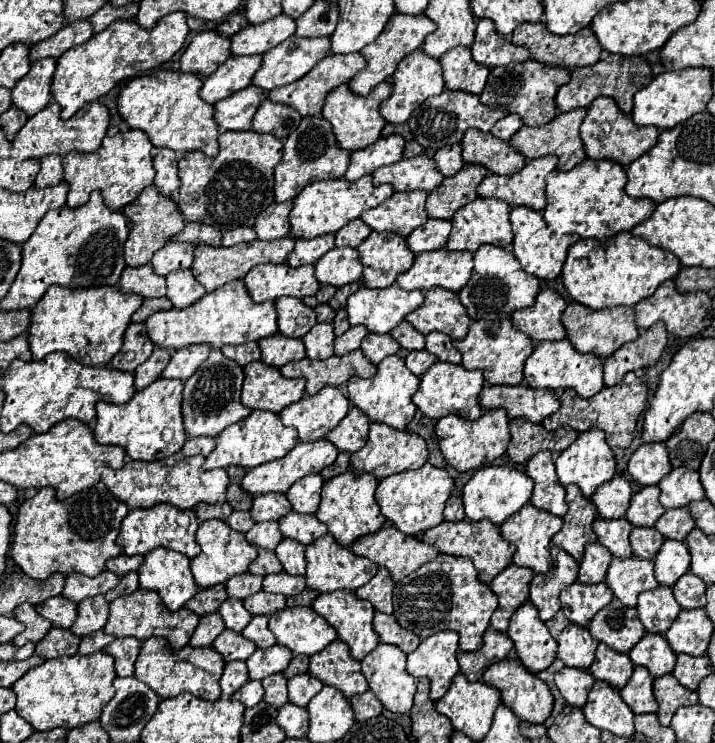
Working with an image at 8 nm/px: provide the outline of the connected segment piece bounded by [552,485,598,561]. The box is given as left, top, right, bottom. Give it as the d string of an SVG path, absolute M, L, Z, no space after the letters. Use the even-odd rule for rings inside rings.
M576 485L566 487L566 503L568 513L564 515L564 525L556 533L552 543L556 543L556 547L564 549L568 555L580 561L586 545L596 541L592 523L598 513L594 503L590 499L584 499L584 495L580 495L580 489Z

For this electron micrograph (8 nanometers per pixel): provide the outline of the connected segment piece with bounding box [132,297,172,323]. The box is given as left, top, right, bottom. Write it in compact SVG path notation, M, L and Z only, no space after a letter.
M160 297L160 299L144 299L142 305L140 305L140 309L132 315L132 321L134 323L144 323L152 313L166 311L170 307L172 307L172 303L166 297Z

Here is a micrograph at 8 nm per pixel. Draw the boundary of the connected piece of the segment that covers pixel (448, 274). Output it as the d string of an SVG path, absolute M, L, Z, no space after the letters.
M426 251L416 255L414 265L396 277L400 289L428 291L430 287L444 287L458 293L472 275L472 253L460 251Z

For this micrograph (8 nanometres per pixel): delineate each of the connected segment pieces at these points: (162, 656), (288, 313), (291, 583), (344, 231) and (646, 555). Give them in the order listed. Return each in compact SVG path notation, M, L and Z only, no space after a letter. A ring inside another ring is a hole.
M150 637L148 641L142 641L140 655L136 659L134 677L144 681L152 691L156 691L156 695L160 699L170 699L170 697L176 697L176 695L188 691L200 699L218 701L220 699L220 683L218 681L220 681L222 669L224 669L224 661L212 647L194 649L194 647L186 645L184 649L174 651L172 647L168 647L166 639Z
M292 297L276 299L276 313L278 313L278 329L284 337L298 339L306 335L316 323L314 309L306 307L302 301Z
M278 573L278 575L266 575L264 577L264 583L262 583L262 591L266 593L280 593L284 597L290 597L290 595L298 595L300 591L304 591L304 577L292 577L292 575L284 575L284 573Z
M354 219L336 233L336 247L358 247L370 235L370 227L362 219Z
M634 527L630 533L632 555L638 559L654 559L664 543L664 537L654 527Z

